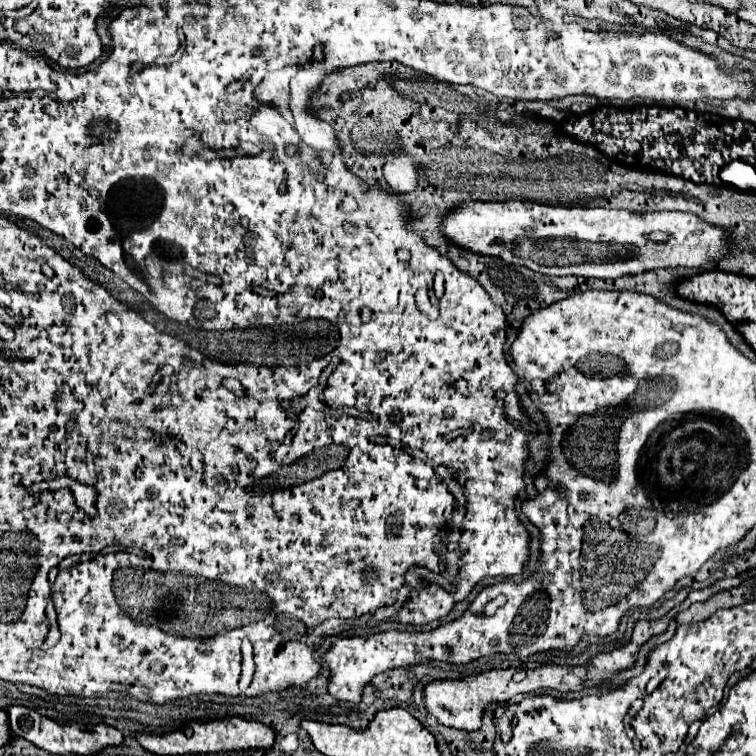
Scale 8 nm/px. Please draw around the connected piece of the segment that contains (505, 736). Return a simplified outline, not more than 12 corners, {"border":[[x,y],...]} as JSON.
{"border":[[507,709],[497,719],[497,726],[502,732],[504,743],[512,734],[512,723],[515,714]]}

